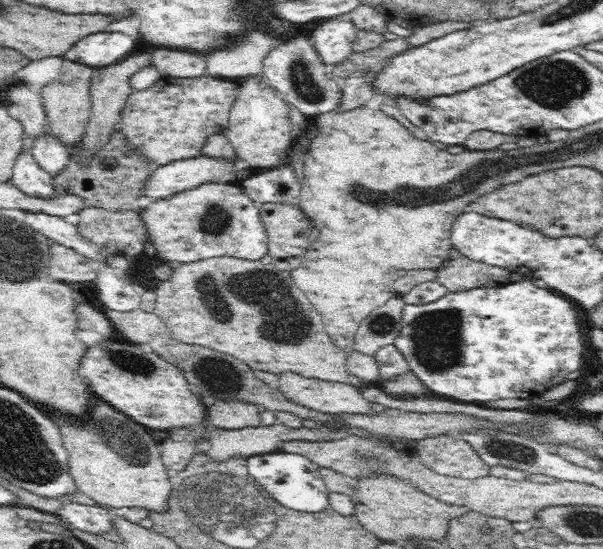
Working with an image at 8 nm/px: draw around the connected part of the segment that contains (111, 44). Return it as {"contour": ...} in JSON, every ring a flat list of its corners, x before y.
{"contour":[[97,32,85,36,75,45,77,64,85,65,91,70,109,68,129,57,136,43,127,34,117,32]]}

